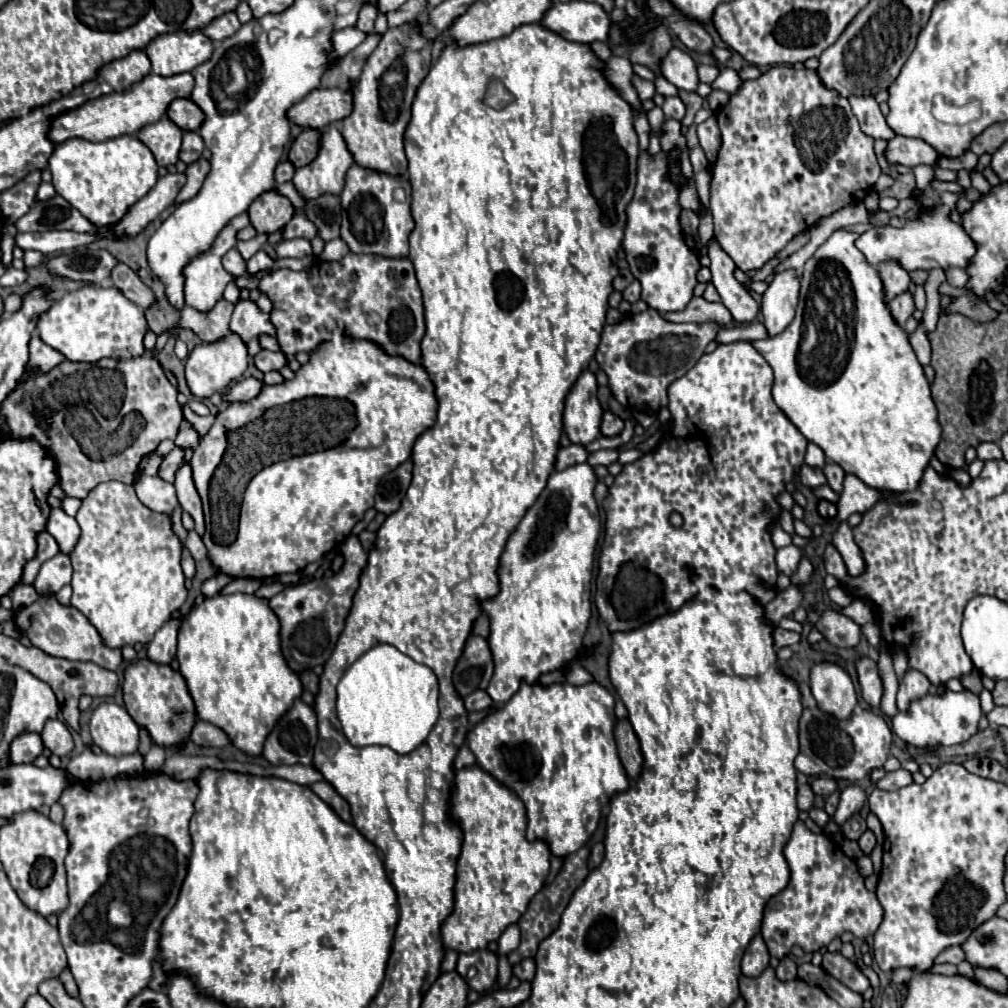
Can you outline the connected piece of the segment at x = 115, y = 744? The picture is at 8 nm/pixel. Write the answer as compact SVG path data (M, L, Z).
M103 702L93 710L89 728L93 742L111 756L133 754L139 748L139 726L115 702Z

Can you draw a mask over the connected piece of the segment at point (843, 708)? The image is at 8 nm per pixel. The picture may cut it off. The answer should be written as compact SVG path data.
M833 662L811 668L811 692L819 708L835 718L849 718L857 706L857 690L851 676Z

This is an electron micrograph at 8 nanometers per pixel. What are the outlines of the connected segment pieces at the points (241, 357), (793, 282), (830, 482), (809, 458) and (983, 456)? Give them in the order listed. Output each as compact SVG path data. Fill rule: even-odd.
M229 332L227 338L219 338L219 342L203 342L193 348L193 352L187 358L187 366L185 366L187 384L195 396L209 398L213 392L223 392L229 382L241 378L247 364L249 364L247 342L243 342L239 334Z
M795 268L775 272L767 290L763 292L761 314L769 336L785 330L785 326L795 316L795 306L799 298L799 276Z
M829 462L823 468L823 472L825 472L825 478L827 478L827 486L831 486L837 494L841 494L843 492L843 476L845 476L843 468L837 466L837 464L833 464L833 462Z
M809 443L806 449L804 463L813 467L824 467L825 455L823 451L815 444Z
M985 442L985 444L977 446L977 458L987 462L987 460L999 460L999 458L1003 458L1003 454L1001 454L1001 448L997 444Z

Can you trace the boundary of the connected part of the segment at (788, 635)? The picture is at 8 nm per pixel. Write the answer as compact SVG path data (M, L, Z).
M775 628L773 632L773 638L775 638L775 648L783 648L783 646L795 646L801 642L801 634L797 632L789 632L789 630L783 630L783 628Z

